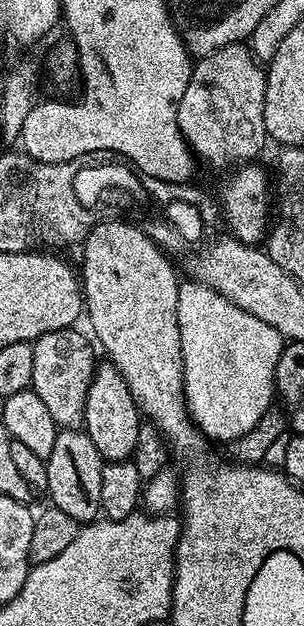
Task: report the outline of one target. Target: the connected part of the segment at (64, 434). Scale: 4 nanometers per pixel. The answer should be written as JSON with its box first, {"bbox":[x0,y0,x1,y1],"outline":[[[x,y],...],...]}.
{"bbox":[46,430,105,525],"outline":[[[60,430],[57,441],[53,441],[53,453],[49,453],[47,464],[46,494],[51,495],[50,506],[69,513],[73,521],[81,525],[96,522],[101,512],[101,469],[105,460],[97,453],[97,445],[89,441],[86,430]]]}

